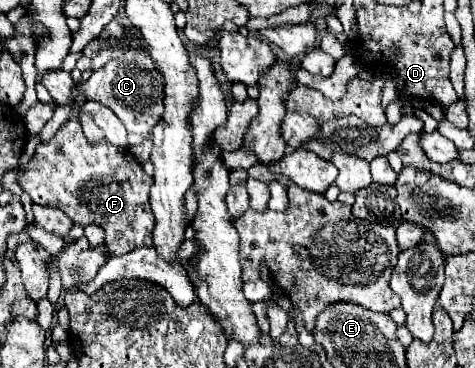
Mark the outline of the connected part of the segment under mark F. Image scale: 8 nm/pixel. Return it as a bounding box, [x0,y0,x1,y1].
[24,120,154,256]

